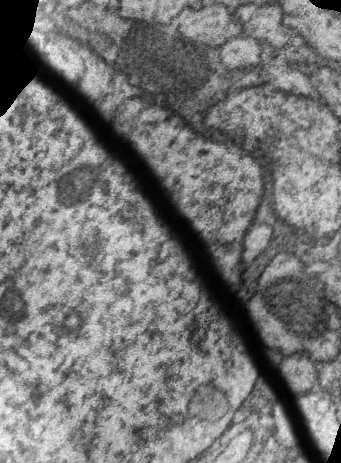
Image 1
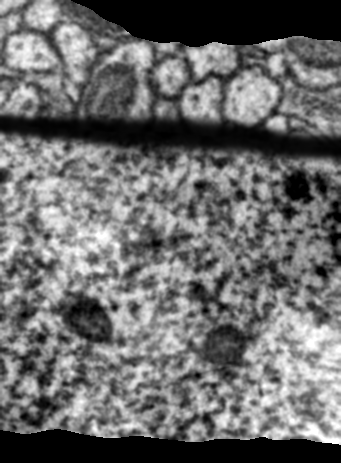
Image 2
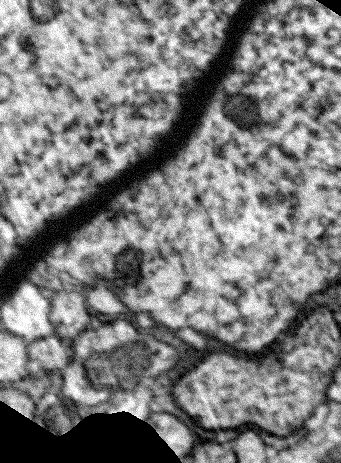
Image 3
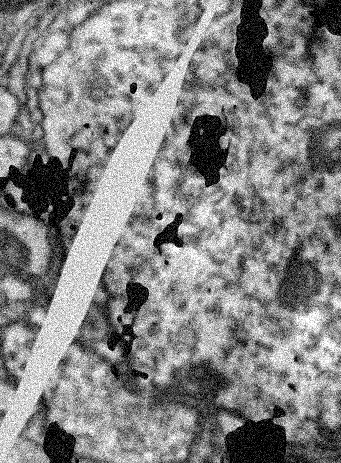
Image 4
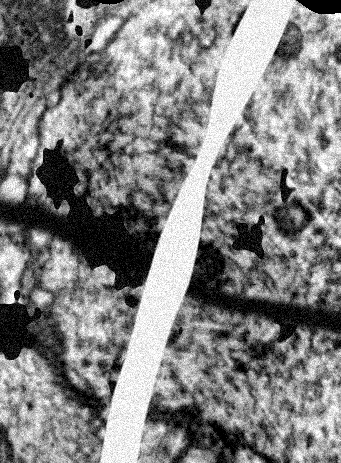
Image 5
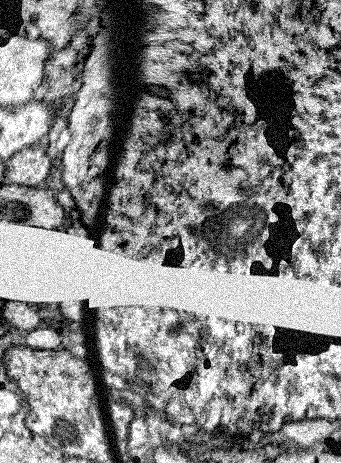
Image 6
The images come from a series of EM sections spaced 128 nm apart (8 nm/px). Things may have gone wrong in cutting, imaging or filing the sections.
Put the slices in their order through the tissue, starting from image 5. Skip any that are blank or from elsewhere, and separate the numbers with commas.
5, 3, 1, 2, 4, 6

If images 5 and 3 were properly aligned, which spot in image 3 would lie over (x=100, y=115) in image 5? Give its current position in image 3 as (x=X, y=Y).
(x=45, y=185)

